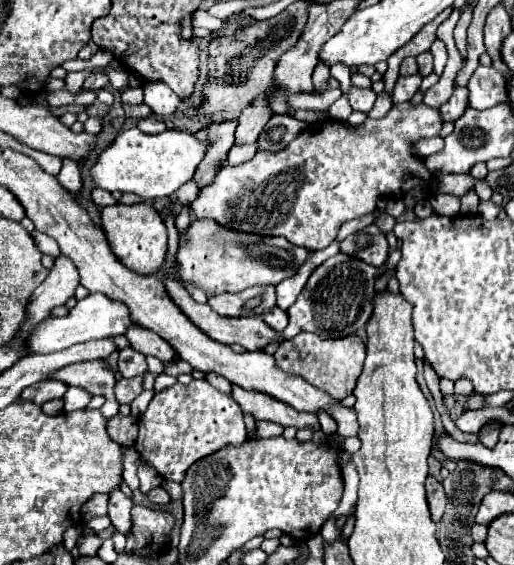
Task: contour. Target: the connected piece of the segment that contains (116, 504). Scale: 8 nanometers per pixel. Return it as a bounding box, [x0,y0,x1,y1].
[108,491,132,535]

